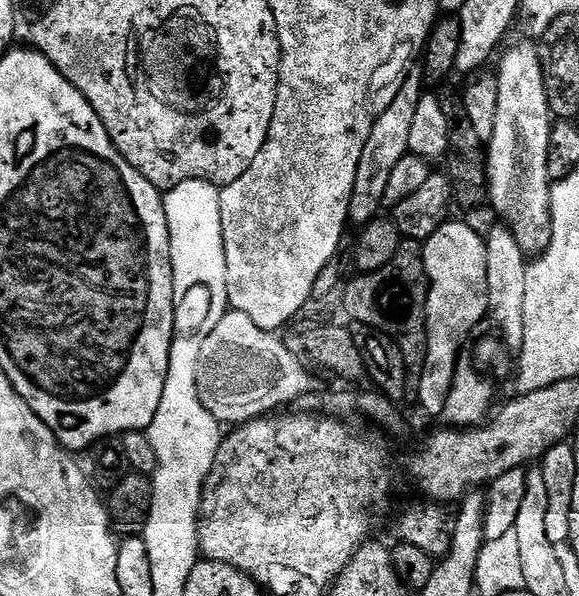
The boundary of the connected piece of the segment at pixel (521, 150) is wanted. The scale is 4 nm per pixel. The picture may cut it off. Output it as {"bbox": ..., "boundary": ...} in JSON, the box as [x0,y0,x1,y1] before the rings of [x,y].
{"bbox":[485,44,552,258],"boundary":[[[518,44],[501,53],[496,79],[500,102],[496,106],[496,130],[485,149],[488,204],[512,230],[520,250],[534,258],[550,245],[550,186],[548,138],[552,117],[544,90],[543,57],[530,44]]]}

